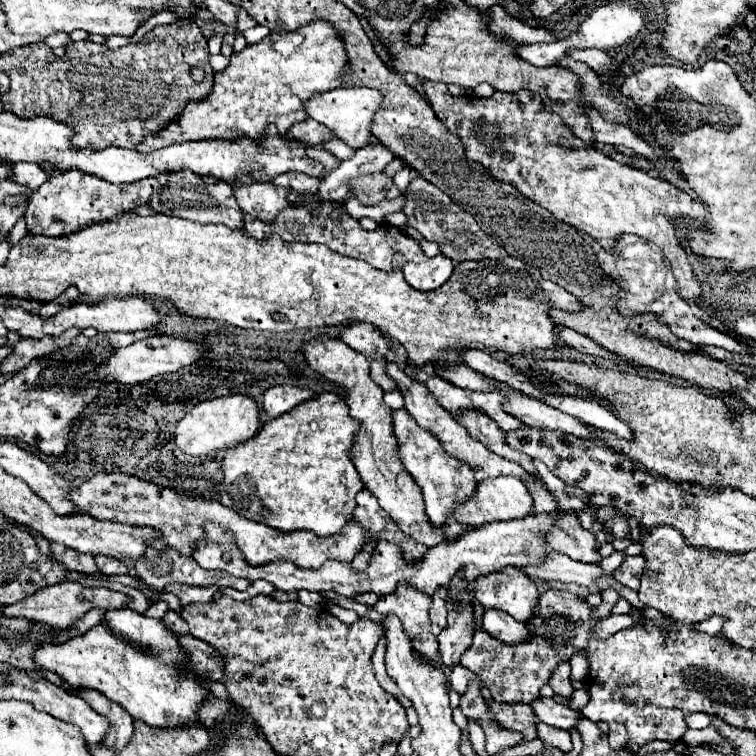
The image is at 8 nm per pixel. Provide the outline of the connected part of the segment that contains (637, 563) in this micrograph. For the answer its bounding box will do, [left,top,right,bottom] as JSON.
[612,556,644,590]

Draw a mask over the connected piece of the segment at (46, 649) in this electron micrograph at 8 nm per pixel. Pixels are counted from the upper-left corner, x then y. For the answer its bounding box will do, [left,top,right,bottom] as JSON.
[32,608,210,728]

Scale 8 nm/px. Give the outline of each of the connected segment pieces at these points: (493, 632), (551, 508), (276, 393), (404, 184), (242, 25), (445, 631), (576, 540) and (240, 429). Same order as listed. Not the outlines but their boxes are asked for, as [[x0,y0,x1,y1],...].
[[482,610,530,644],[526,482,560,514],[262,384,314,418],[394,167,412,194],[238,8,258,32],[438,600,474,668],[548,512,602,564],[176,396,258,456]]

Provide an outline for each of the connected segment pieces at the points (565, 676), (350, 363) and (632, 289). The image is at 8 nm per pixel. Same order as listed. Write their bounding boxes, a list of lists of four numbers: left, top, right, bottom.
[[550,662,574,700],[300,334,468,548],[586,234,752,354]]

